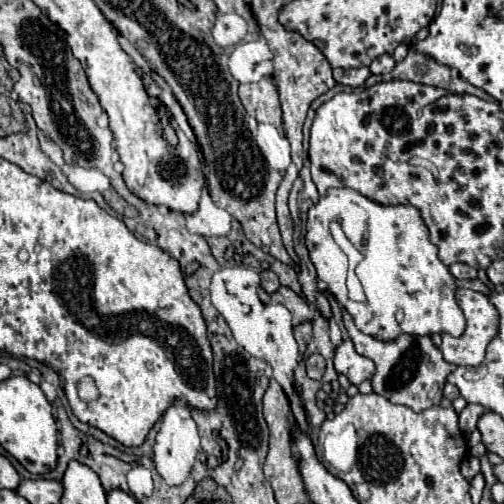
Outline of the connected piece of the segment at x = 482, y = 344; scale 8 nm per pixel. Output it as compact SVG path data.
M458 288L456 290L456 300L458 306L464 312L466 318L466 330L462 336L450 336L450 334L442 334L442 354L446 362L452 362L456 366L478 366L484 360L486 354L486 346L492 340L492 336L496 334L496 326L498 326L498 316L494 306L490 304L488 296L474 292L474 290L466 290L466 288Z

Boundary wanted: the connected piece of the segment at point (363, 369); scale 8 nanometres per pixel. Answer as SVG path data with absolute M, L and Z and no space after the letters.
M344 340L336 352L334 352L334 368L338 374L348 376L348 380L352 384L360 384L364 380L370 380L370 376L374 374L374 362L366 356L360 356L354 350L352 340Z

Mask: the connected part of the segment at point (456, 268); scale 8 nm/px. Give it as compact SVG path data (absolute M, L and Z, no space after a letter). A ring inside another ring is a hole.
M450 264L448 266L450 274L456 278L456 280L468 280L468 278L476 278L476 270L470 268L468 264Z

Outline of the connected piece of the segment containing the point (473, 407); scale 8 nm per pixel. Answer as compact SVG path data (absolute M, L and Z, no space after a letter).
M468 404L462 412L460 412L460 428L462 432L468 436L474 428L476 428L476 422L478 418L486 412L486 408L482 408L480 404Z

